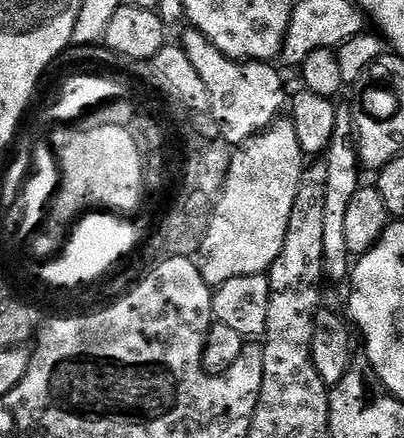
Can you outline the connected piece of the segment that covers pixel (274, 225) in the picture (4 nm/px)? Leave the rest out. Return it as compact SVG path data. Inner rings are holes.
M278 119L262 133L257 133L233 149L233 158L227 171L221 197L213 208L213 218L207 227L207 239L203 239L196 258L199 271L210 287L227 283L227 279L239 279L241 275L268 274L269 268L283 251L283 239L287 239L287 223L291 223L291 206L299 192L299 183L307 168L307 158L299 147L292 120Z

